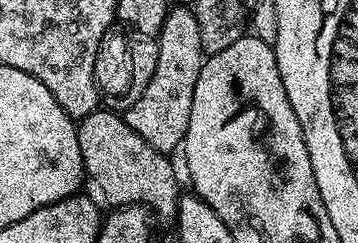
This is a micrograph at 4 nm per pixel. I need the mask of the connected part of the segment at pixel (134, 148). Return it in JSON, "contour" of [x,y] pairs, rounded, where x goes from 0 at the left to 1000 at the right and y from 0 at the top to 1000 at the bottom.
{"contour":[[[291,453],[243,469],[215,510],[215,564],[226,605],[226,646],[237,658],[246,737],[260,737],[282,770],[282,790],[307,823],[307,844],[388,840],[472,893],[492,877],[500,778],[494,778],[494,724],[472,679],[475,646],[458,626],[433,617],[411,584],[399,584],[399,568],[388,568],[388,551],[377,551],[377,535],[366,535],[366,519],[349,506],[346,473],[327,465],[324,477],[321,465],[291,461]]]}

